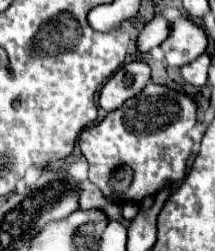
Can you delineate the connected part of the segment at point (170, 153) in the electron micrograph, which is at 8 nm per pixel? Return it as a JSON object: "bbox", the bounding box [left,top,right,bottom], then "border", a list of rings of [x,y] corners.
{"bbox":[80,82,196,202],"border":[[[150,82],[138,96],[126,100],[122,108],[110,112],[100,124],[82,130],[80,150],[90,162],[90,182],[94,182],[104,196],[110,196],[108,178],[116,168],[130,166],[134,170],[134,180],[124,200],[140,202],[144,196],[162,190],[166,182],[182,180],[186,174],[186,160],[192,152],[190,130],[194,124],[196,104],[190,96]]]}

